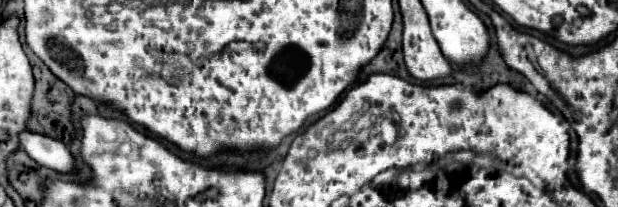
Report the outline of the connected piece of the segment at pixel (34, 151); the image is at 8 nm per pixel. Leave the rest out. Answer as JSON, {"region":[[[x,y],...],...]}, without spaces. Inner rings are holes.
{"region":[[[26,131],[20,139],[20,147],[42,167],[54,169],[58,173],[76,173],[76,161],[62,141],[50,139],[46,135],[34,135]]]}

